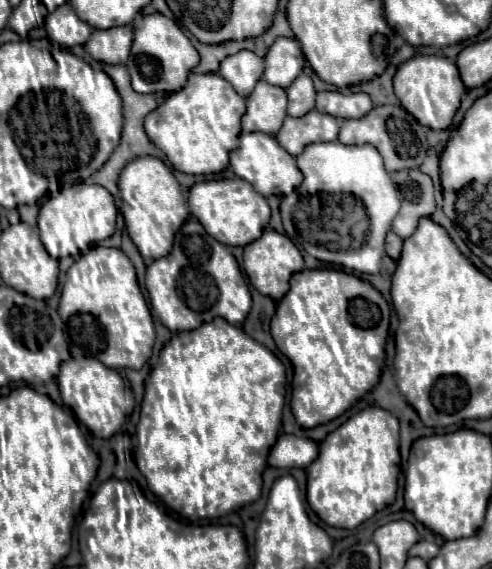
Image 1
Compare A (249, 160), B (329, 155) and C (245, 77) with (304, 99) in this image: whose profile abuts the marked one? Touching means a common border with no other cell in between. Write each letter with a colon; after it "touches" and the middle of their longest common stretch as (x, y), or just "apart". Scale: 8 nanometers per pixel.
A: apart
B: apart
C: apart

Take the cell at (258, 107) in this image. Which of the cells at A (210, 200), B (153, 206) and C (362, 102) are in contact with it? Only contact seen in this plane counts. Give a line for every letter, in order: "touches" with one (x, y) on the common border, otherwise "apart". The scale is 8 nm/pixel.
A: apart
B: apart
C: apart

